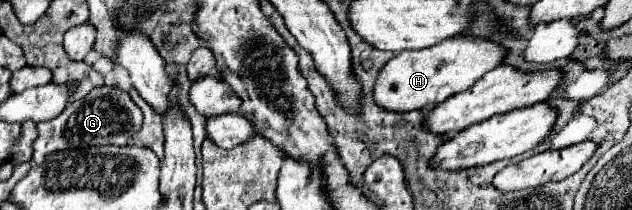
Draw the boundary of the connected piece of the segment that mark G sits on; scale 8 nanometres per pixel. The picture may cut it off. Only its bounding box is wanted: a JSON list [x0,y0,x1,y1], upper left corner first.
[33,84,143,164]

